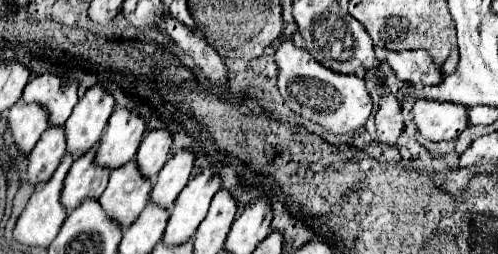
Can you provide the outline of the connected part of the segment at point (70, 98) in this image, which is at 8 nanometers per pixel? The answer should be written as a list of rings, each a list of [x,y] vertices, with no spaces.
[[[55,74],[31,76],[21,100],[43,106],[49,114],[49,124],[61,128],[77,104],[77,82],[63,82]]]

